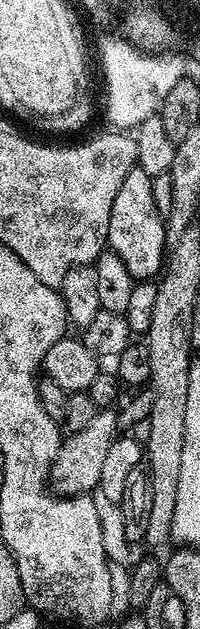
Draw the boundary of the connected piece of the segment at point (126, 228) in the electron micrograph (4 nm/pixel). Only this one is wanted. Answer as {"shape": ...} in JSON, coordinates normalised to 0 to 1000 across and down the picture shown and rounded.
{"shape":[[[690,267],[635,273],[635,286],[595,297],[595,305],[575,305],[575,318],[555,318],[555,347],[535,356],[545,382],[540,396],[615,413],[615,426],[635,426],[650,444],[665,445],[765,445],[810,434],[835,415],[835,386],[825,383],[825,347],[780,334],[775,313],[760,310],[760,281]]]}

